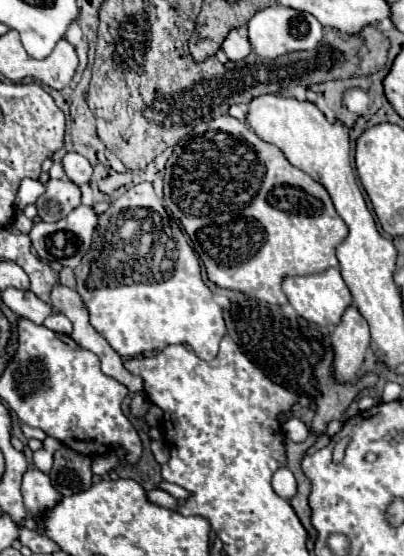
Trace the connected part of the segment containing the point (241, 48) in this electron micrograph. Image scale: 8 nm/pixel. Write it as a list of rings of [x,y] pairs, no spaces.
[[[245,29],[231,31],[229,37],[223,43],[223,51],[225,51],[225,55],[227,55],[229,61],[241,61],[241,59],[245,59],[251,53]]]

